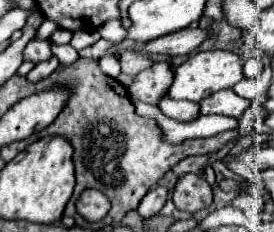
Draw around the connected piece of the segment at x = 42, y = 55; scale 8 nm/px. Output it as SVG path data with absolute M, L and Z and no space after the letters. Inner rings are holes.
M30 41L24 49L24 61L32 61L34 65L48 61L52 57L48 41Z

